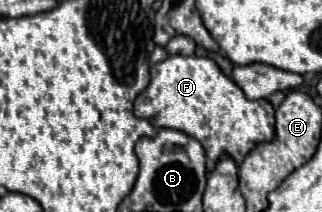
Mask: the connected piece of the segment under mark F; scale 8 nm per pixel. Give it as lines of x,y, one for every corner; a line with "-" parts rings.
170,55
152,65
150,77
150,85
134,101
134,115
150,121
156,129
168,127
198,139
206,149
206,165
210,169
220,153
228,153
236,163
242,163
258,143
274,137
274,109
270,101
248,101
242,89
208,57

